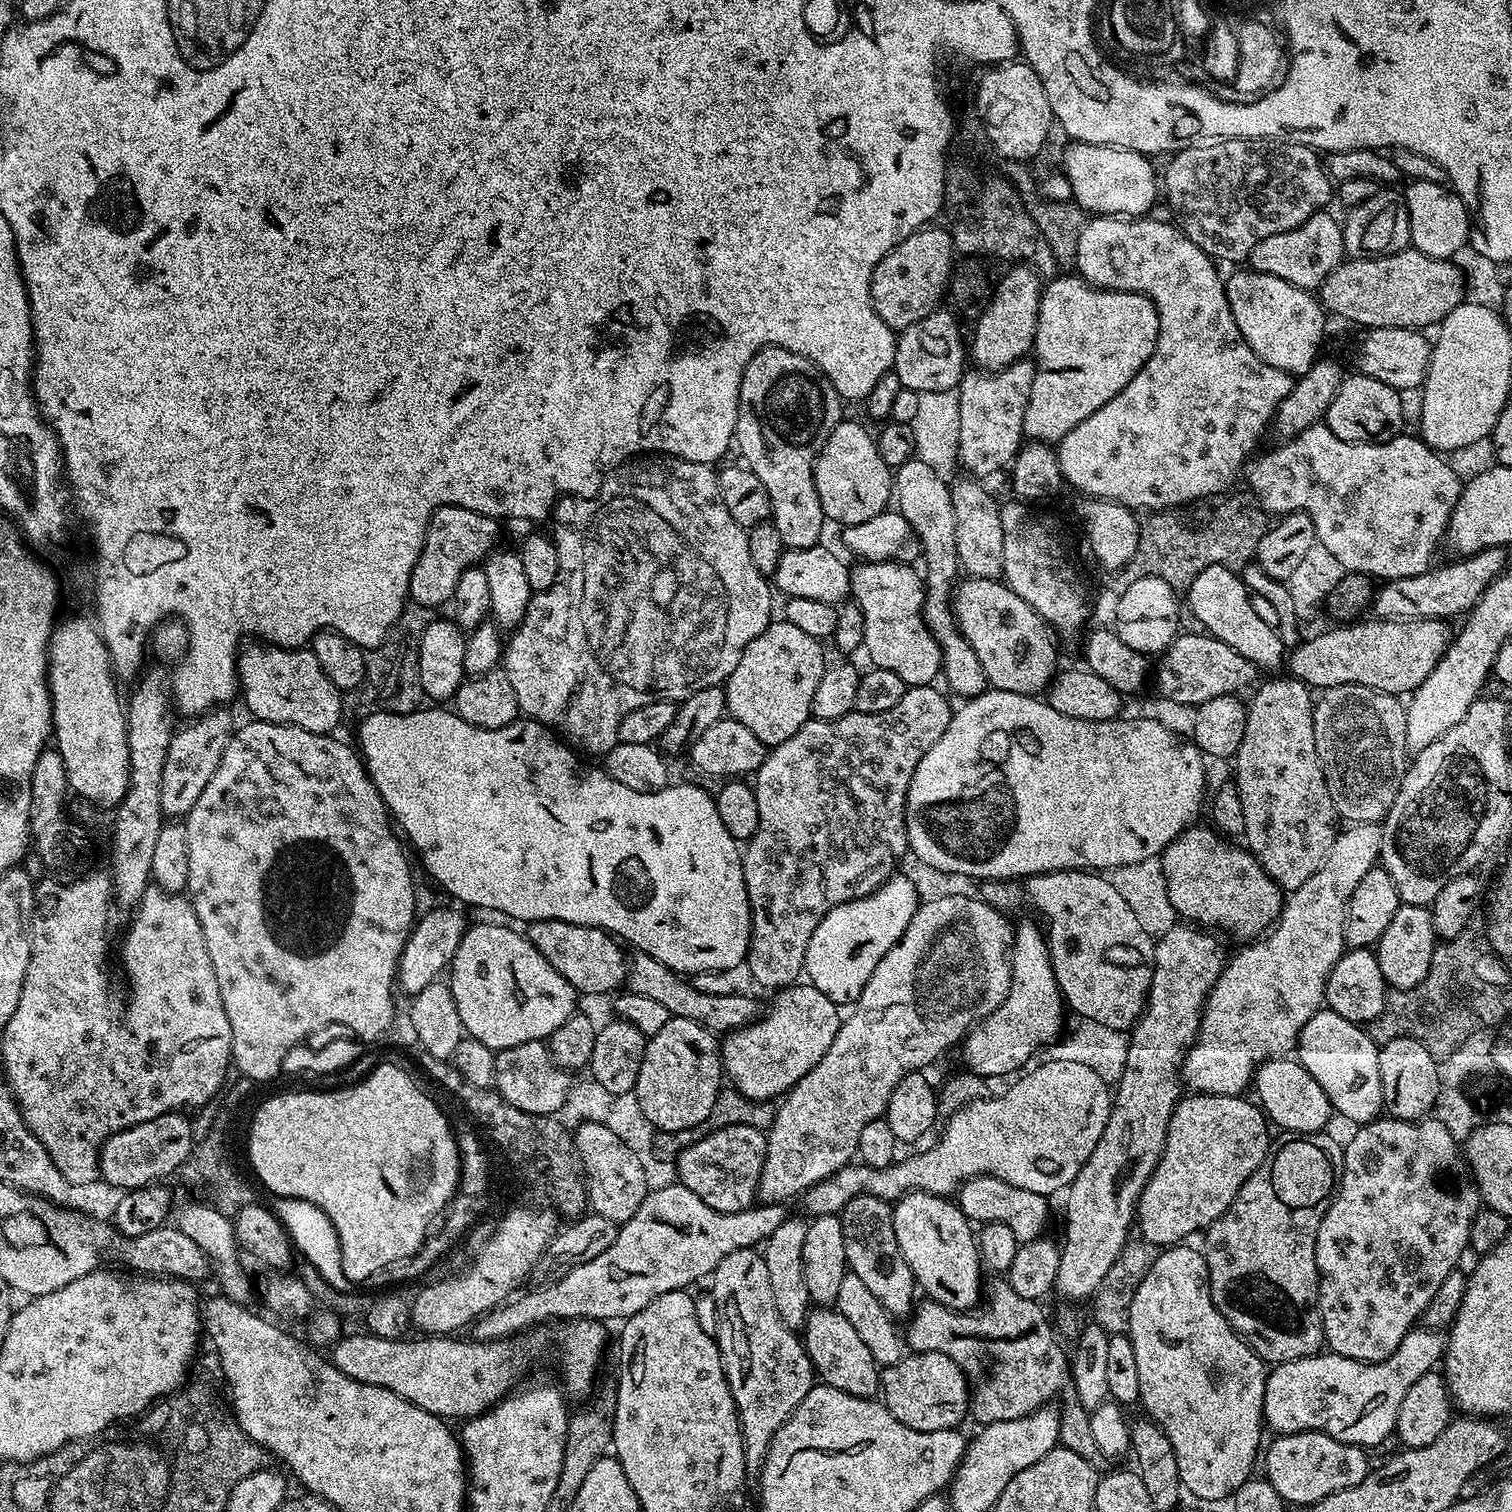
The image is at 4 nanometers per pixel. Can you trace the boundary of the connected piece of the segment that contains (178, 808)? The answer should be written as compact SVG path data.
M221 706L203 716L193 719L184 729L173 735L170 746L166 750L166 762L162 766L162 786L160 787L160 810L165 817L183 818L198 802L202 790L206 790L206 782L218 770L218 762L222 762L222 750L230 742L234 731L232 716L227 707Z

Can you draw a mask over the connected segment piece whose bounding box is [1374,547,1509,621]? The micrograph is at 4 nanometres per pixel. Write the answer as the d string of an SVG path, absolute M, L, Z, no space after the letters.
M1503 547L1483 548L1471 556L1456 558L1453 564L1433 566L1422 574L1410 578L1398 578L1379 585L1374 596L1375 615L1389 620L1443 620L1448 616L1460 616L1472 611L1488 585L1504 571L1509 563Z

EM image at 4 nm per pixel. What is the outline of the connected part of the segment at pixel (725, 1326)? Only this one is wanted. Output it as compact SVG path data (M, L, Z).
M743 1248L734 1250L734 1254L726 1254L726 1258L718 1262L710 1283L712 1297L718 1306L718 1330L714 1339L720 1346L726 1382L738 1410L744 1439L744 1467L749 1473L756 1474L764 1465L774 1434L814 1386L812 1363L801 1337L788 1328L782 1318L778 1318L778 1306L774 1306L774 1290L770 1290L770 1274L766 1271L763 1255L756 1248Z

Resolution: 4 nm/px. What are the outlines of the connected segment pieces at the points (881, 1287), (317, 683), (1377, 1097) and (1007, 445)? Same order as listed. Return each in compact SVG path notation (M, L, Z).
M859 1196L850 1201L838 1215L842 1222L842 1242L846 1246L850 1271L862 1278L870 1294L882 1302L890 1315L900 1318L900 1315L903 1317L913 1307L918 1296L918 1285L912 1277L910 1266L906 1266L906 1258L902 1258L902 1250L898 1250L892 1210L893 1205L882 1198Z
M252 642L236 657L238 692L257 720L271 724L293 724L302 730L332 734L340 724L339 688L326 678L326 670L318 666L318 658L307 648L278 648Z
M1327 1006L1321 1007L1319 1012L1315 1012L1302 1026L1300 1036L1296 1039L1294 1049L1295 1059L1300 1061L1300 1065L1306 1070L1310 1070L1314 1082L1326 1090L1326 1098L1330 1098L1333 1109L1340 1112L1348 1120L1353 1120L1353 1125L1363 1126L1372 1123L1381 1115L1384 1108L1384 1095L1382 1094L1382 1070L1378 1070L1378 1058L1380 1049L1376 1041L1370 1038L1370 1034L1359 1023L1347 1021L1341 1014L1332 1012Z
M1028 358L1015 360L1000 372L965 371L958 385L960 407L957 444L958 464L960 468L964 467L965 473L984 478L987 472L1007 469L1016 459L1016 453L1025 439L1024 419L1035 373L1036 365Z

